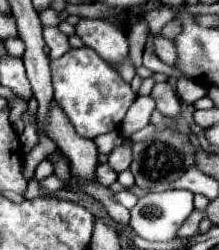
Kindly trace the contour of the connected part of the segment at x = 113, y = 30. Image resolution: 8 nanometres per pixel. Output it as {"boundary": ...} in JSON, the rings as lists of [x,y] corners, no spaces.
{"boundary":[[[80,19],[76,35],[86,47],[92,47],[106,63],[120,63],[128,57],[126,29],[104,19]]]}

